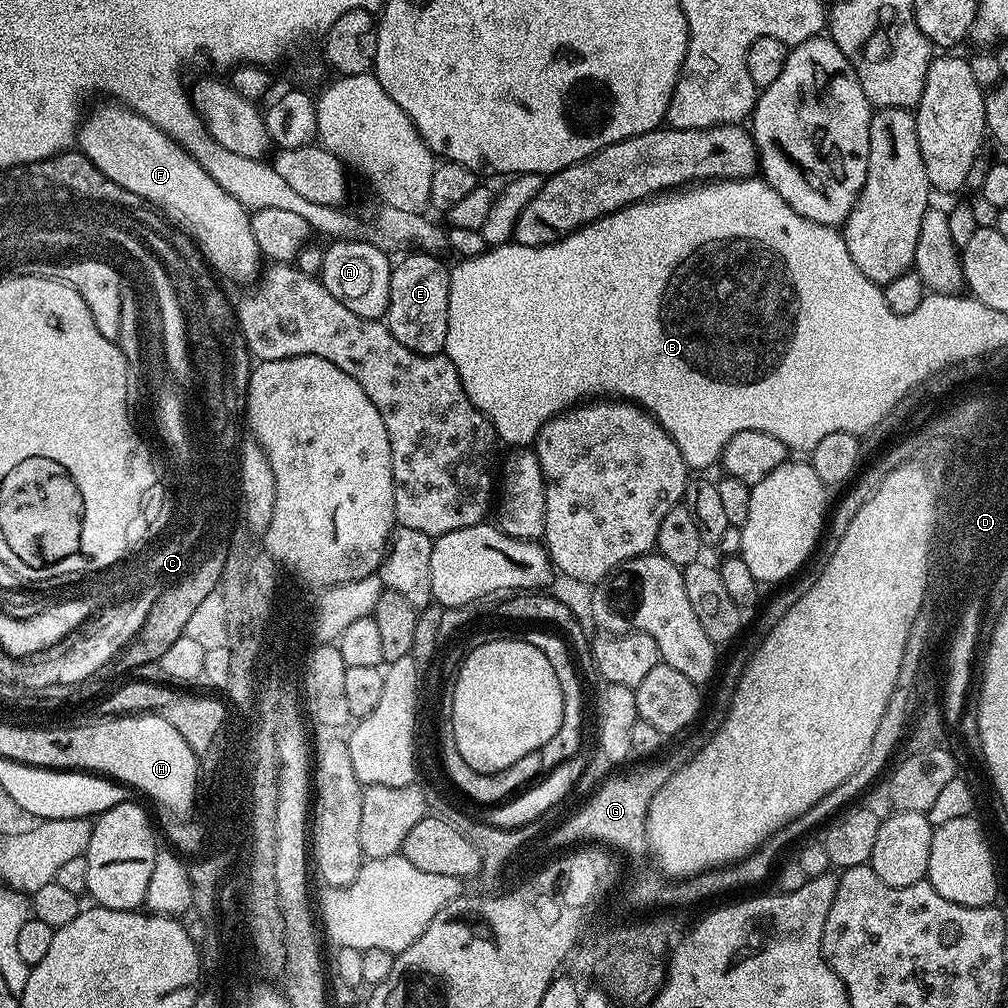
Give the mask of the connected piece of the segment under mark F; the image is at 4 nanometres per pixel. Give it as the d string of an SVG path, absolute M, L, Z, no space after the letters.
M119 102L104 103L108 104L98 105L89 116L87 113L83 117L78 128L79 151L106 178L140 195L181 233L195 239L209 265L220 276L229 276L243 286L251 285L261 275L262 257L258 242L254 242L254 230L250 230L249 209L233 198L165 129Z

